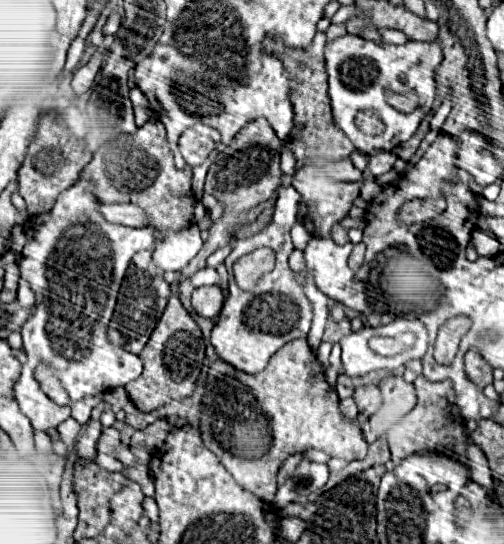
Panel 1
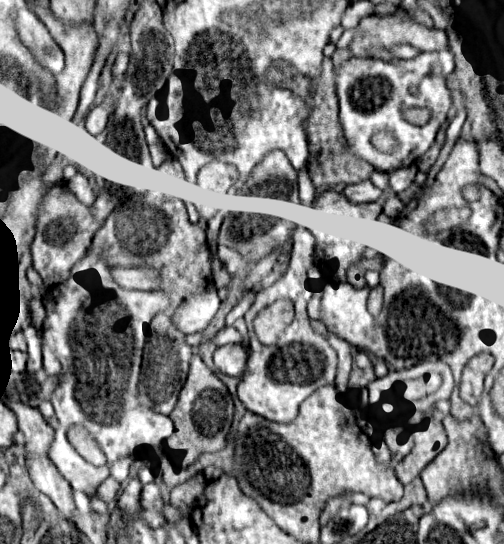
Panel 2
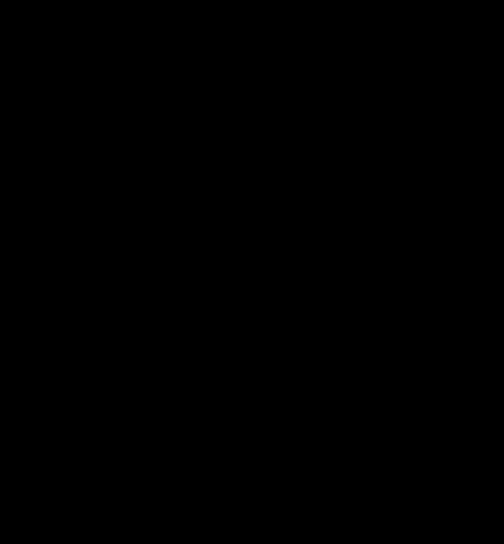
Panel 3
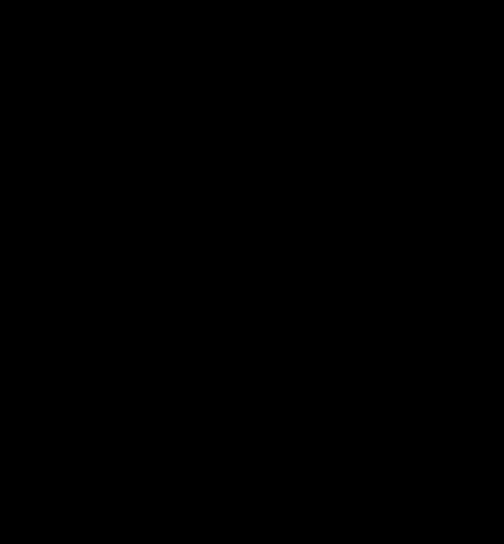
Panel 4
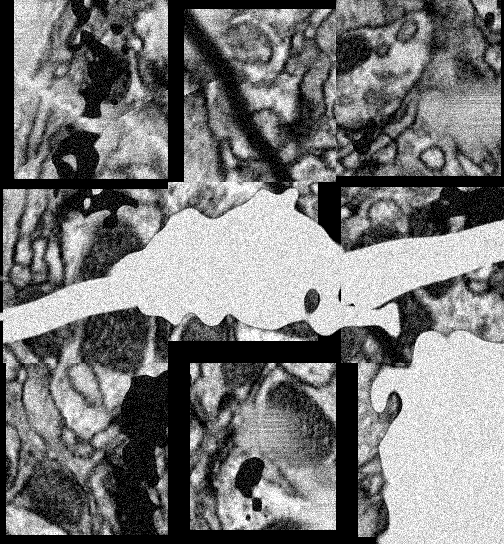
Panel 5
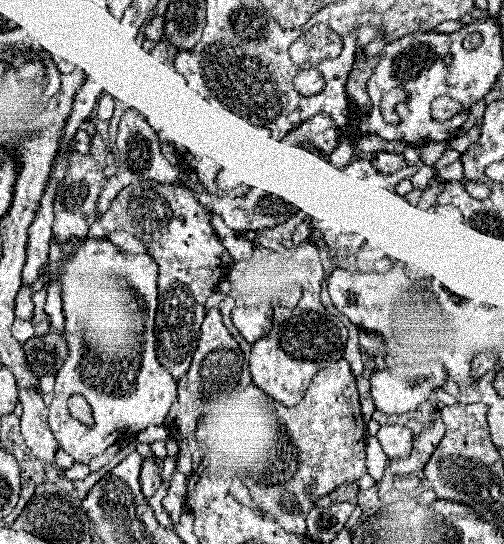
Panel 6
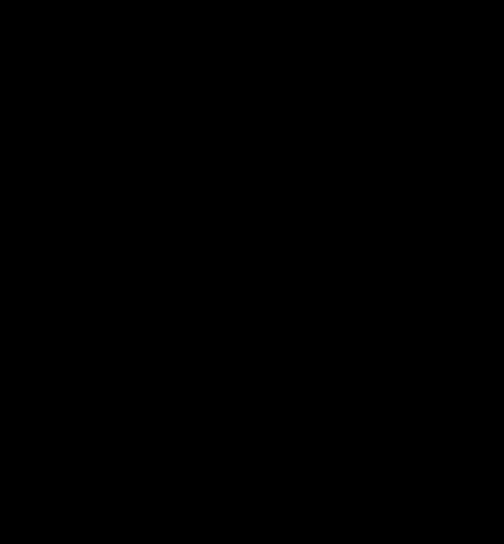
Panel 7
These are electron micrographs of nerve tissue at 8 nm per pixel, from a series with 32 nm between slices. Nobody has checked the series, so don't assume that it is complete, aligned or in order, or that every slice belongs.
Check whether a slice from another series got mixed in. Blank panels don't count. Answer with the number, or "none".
none

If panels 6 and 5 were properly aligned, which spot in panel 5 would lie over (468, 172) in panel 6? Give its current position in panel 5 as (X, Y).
(402, 156)

